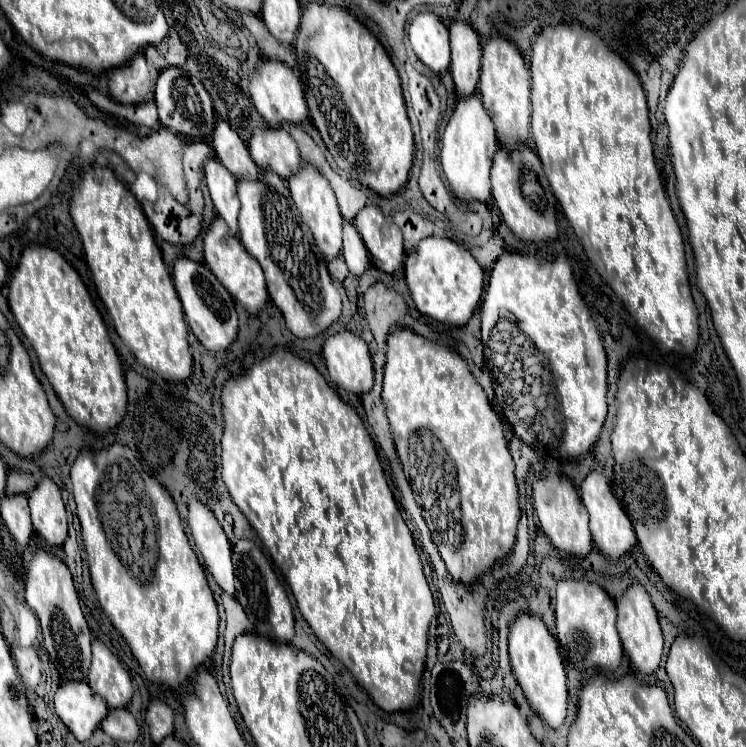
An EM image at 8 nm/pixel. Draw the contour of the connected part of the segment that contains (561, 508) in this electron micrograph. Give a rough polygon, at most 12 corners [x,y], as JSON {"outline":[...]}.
{"outline":[[565,475],[533,483],[541,531],[563,553],[587,557],[589,515]]}

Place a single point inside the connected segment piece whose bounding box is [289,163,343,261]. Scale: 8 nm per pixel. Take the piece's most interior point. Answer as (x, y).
(313, 197)

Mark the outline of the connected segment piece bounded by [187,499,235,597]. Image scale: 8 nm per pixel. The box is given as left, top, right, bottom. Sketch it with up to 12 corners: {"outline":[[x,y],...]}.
{"outline":[[189,501],[189,529],[203,567],[235,595],[231,545],[215,515]]}

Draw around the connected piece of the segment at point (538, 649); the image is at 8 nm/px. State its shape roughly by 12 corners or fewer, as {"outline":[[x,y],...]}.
{"outline":[[521,613],[509,659],[531,709],[553,729],[567,673],[545,623]]}

